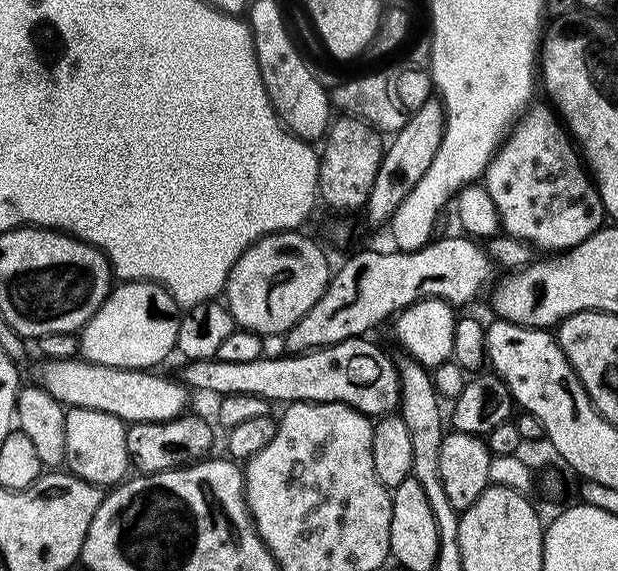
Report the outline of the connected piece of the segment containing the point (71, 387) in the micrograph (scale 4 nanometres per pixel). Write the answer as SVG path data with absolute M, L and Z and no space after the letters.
M71 358L57 362L45 361L40 370L39 381L45 390L63 402L65 407L90 408L110 412L110 416L118 416L125 424L134 422L165 422L171 418L179 418L185 413L190 397L185 385L175 377L163 378L151 369L123 370L113 366L103 366Z

